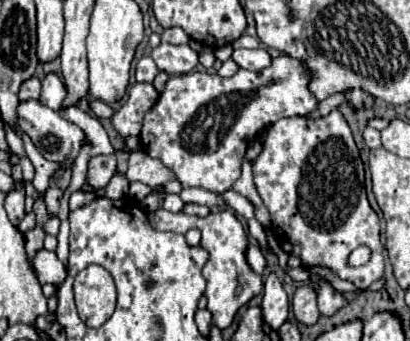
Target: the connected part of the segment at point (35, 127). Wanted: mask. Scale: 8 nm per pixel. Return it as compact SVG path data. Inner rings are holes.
M35 99L21 101L21 103L17 105L17 129L19 129L19 133L27 133L27 135L31 137L31 141L33 141L35 147L37 147L37 151L39 151L45 159L63 163L63 167L61 167L55 175L61 175L67 167L73 165L73 159L77 157L77 153L79 153L79 149L81 149L81 145L83 145L83 139L85 139L83 131L81 131L77 125L69 123L69 121L63 119L57 111L45 107L41 101L35 101Z

